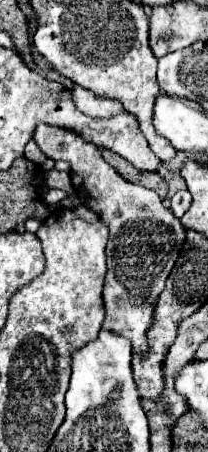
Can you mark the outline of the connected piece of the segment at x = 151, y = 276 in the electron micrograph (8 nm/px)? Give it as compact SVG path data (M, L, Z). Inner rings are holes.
M39 123L33 139L49 159L65 159L71 163L71 179L77 197L109 225L103 329L125 335L133 343L133 353L145 355L149 351L147 331L155 321L157 295L165 289L165 281L179 257L185 241L185 227L163 205L155 191L125 181L109 163L103 161L97 145L85 141L71 129Z

